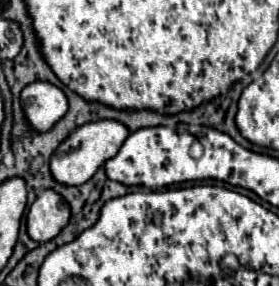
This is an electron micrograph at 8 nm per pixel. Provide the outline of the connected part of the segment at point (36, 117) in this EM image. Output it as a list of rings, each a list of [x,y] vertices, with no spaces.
[[[49,81],[29,83],[29,87],[21,91],[21,105],[29,125],[37,131],[53,127],[53,123],[57,123],[69,109],[65,93]]]

